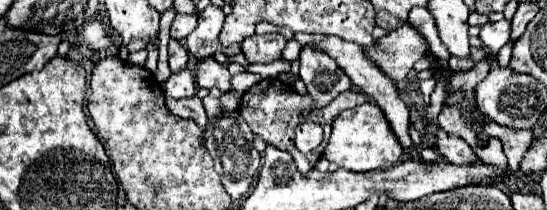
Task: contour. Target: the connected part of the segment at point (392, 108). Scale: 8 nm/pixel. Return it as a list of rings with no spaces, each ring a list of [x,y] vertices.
[[[326,35],[320,43],[312,43],[312,47],[314,47],[316,51],[324,51],[326,55],[330,55],[330,57],[338,63],[338,67],[350,77],[352,85],[360,87],[366,97],[370,97],[374,103],[378,103],[378,107],[384,111],[386,119],[390,121],[390,125],[392,125],[396,137],[400,139],[402,147],[404,147],[404,149],[412,149],[412,139],[410,139],[410,135],[408,135],[408,125],[410,125],[410,121],[408,121],[408,107],[406,107],[404,101],[398,97],[398,89],[396,89],[394,81],[392,81],[380,67],[376,67],[376,65],[366,57],[364,49],[362,49],[360,45],[356,45],[356,43],[350,43],[350,41],[332,37],[332,35]]]

